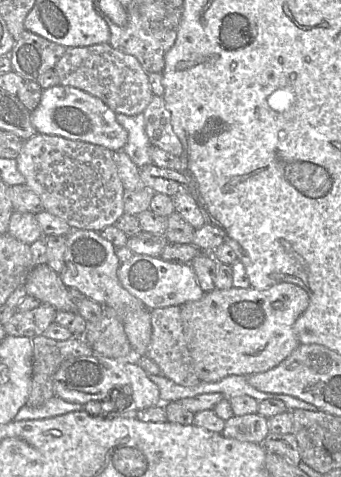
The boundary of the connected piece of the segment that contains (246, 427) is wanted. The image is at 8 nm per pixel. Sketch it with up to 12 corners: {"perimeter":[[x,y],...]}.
{"perimeter":[[258,413],[233,415],[221,432],[227,438],[263,443],[268,418]]}

